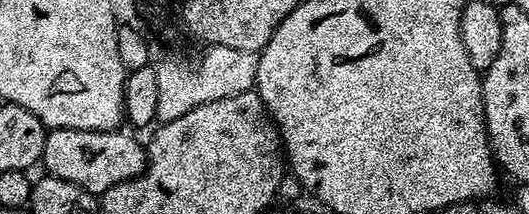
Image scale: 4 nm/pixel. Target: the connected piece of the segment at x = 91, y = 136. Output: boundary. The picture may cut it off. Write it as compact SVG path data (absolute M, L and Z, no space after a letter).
M52 128L46 133L41 167L49 175L64 178L84 190L101 194L120 182L128 182L141 176L146 169L146 149L134 136L123 130L97 132L96 130L68 130Z

